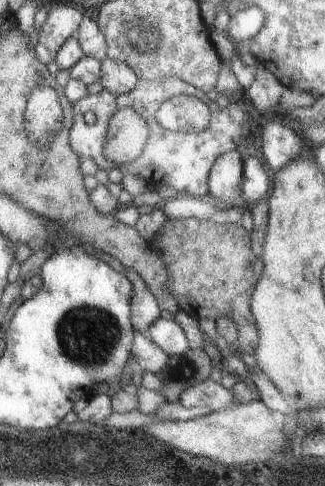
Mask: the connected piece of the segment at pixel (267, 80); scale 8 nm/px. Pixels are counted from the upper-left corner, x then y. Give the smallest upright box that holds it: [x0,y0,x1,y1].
[245,63,286,112]

